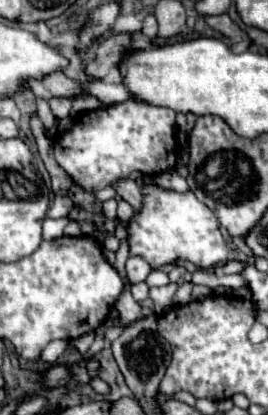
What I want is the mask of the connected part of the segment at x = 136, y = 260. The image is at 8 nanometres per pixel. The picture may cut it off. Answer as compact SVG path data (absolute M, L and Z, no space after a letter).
M128 257L126 273L128 273L130 281L146 281L150 271L152 271L150 265L146 261L142 261L142 257Z

